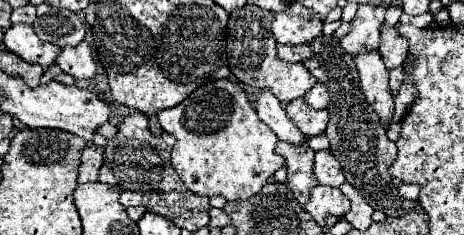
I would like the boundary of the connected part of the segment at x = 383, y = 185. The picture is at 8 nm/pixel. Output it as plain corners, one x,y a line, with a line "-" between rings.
319,35
309,43
309,47
313,49
313,57
303,61
303,65
319,83
327,87
331,95
331,101
327,105
329,123
325,129
325,135
331,145
331,155
337,157
345,179
367,197
373,209
381,209
387,217
401,217
407,209
413,207
413,201
403,199
391,183
389,165
397,157
397,145
387,139
379,115
363,97
359,73
351,55
341,49
339,39
335,39
333,35

